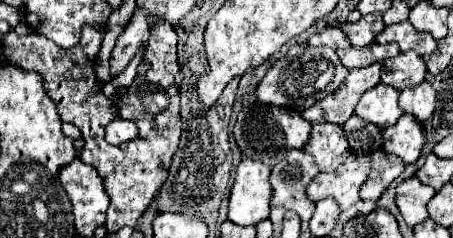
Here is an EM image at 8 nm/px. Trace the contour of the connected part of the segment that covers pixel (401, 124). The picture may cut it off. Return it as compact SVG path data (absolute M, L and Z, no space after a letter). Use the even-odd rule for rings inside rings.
M404 113L400 117L400 121L396 125L392 125L392 127L384 129L382 135L384 135L382 149L386 153L398 155L406 165L418 161L426 137L424 137L422 123L416 121L416 117Z

